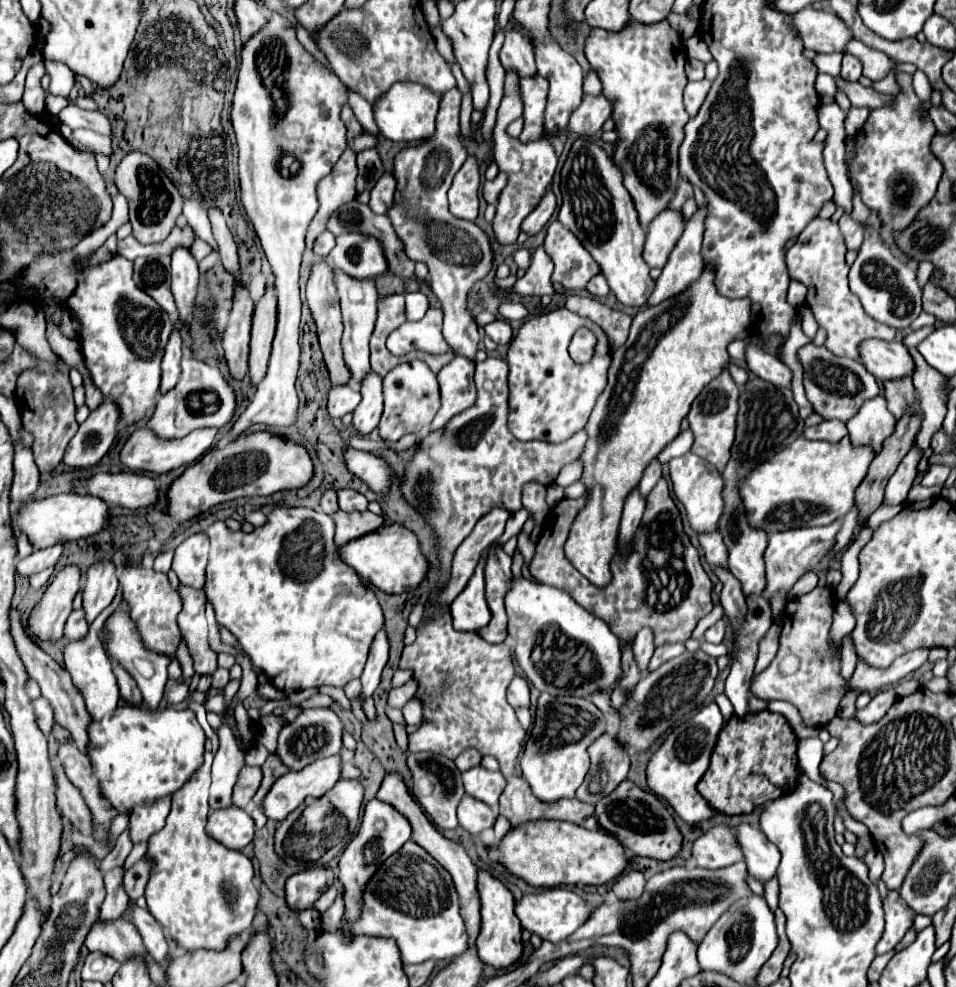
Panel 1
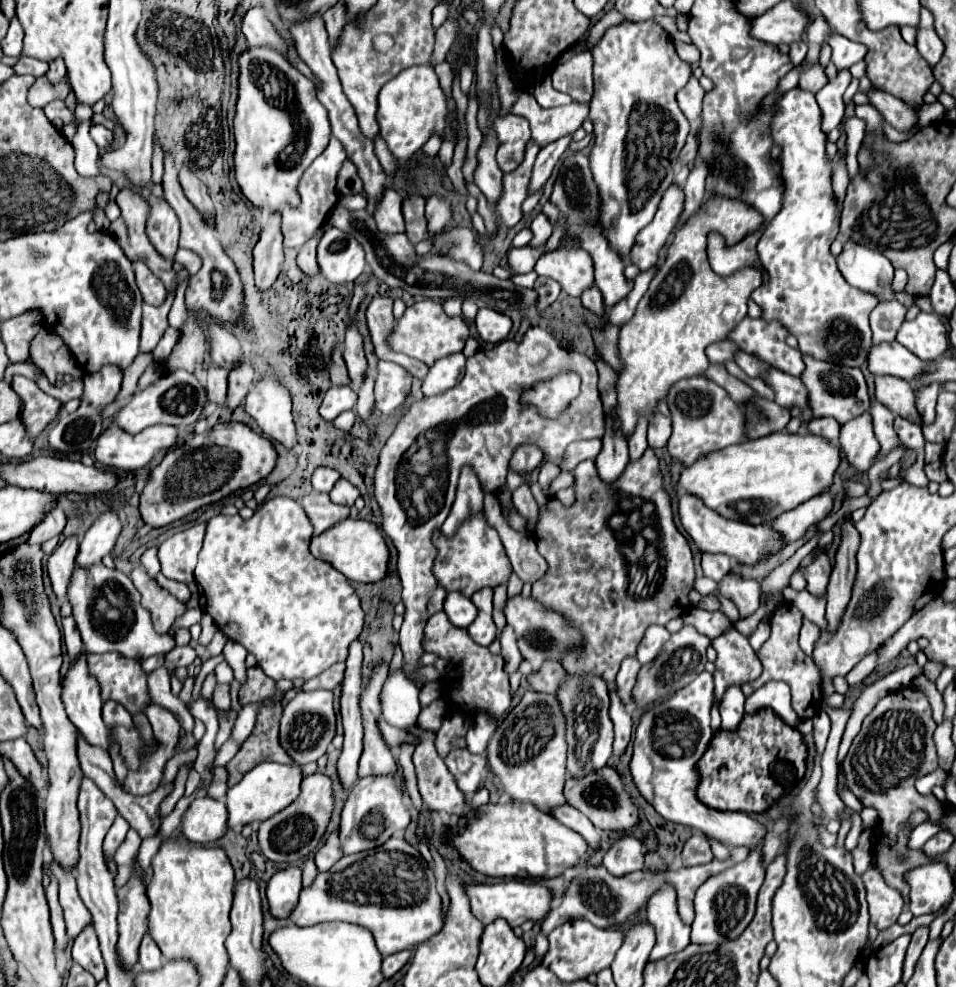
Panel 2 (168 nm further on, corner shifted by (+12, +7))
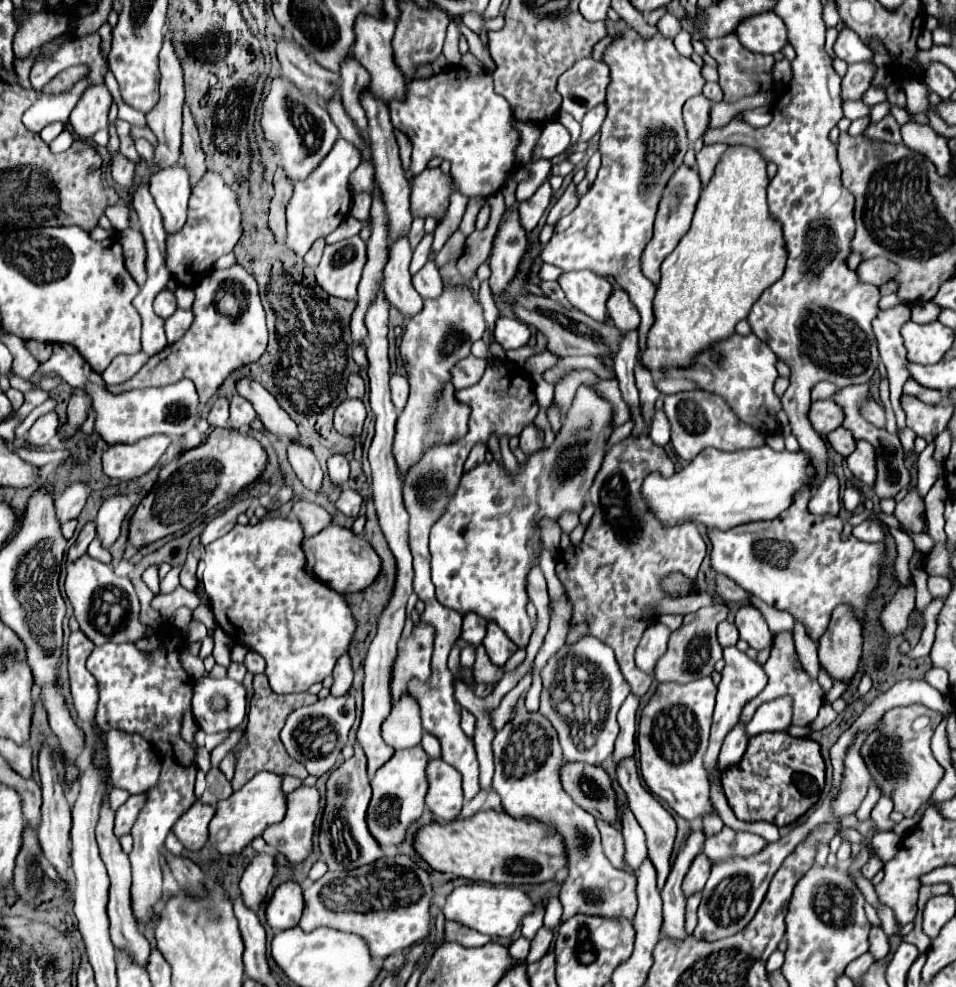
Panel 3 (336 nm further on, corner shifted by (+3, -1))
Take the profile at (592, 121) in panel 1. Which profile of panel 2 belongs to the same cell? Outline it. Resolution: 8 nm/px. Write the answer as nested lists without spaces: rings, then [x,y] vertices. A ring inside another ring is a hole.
[[[521,92],[519,100],[513,104],[511,114],[525,116],[531,122],[531,138],[539,146],[547,146],[557,138],[573,134],[581,128],[583,120],[589,116],[589,104],[573,100],[567,106],[541,110],[531,94]]]

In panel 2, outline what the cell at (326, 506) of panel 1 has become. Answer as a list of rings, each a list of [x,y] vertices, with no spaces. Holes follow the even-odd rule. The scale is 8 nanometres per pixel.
[[[321,466],[321,468],[317,468],[317,470],[313,472],[313,490],[315,490],[315,492],[325,492],[325,494],[329,494],[339,478],[341,478],[341,476],[339,476],[335,470]]]

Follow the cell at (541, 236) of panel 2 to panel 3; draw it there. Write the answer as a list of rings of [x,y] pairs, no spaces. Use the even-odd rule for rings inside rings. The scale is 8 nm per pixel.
[[[570,184],[566,188],[566,192],[558,198],[558,202],[552,206],[550,214],[548,214],[548,224],[556,224],[560,218],[564,218],[566,214],[570,214],[576,206],[578,206],[578,192],[576,192],[576,184]]]

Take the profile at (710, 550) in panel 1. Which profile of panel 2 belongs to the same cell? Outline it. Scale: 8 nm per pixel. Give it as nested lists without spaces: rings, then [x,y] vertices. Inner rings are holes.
[[[703,552],[701,566],[703,566],[703,574],[707,578],[719,582],[731,570],[731,558],[725,556],[725,554],[709,554],[709,552]]]

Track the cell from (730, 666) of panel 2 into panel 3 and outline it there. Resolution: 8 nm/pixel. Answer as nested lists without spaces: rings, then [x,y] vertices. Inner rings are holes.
[[[730,646],[730,648],[724,648],[724,670],[722,670],[722,680],[718,684],[718,694],[716,694],[716,710],[714,710],[714,722],[712,722],[712,730],[710,730],[710,738],[708,738],[708,750],[704,754],[704,768],[708,772],[708,778],[716,776],[718,784],[720,784],[720,770],[716,768],[716,758],[718,758],[718,750],[722,746],[722,740],[726,738],[726,734],[738,724],[738,716],[740,716],[740,710],[742,706],[754,698],[754,694],[762,692],[768,678],[764,674],[764,670],[754,662],[750,660],[744,652],[738,652],[736,646]]]

